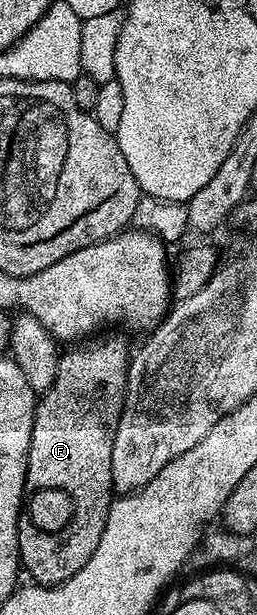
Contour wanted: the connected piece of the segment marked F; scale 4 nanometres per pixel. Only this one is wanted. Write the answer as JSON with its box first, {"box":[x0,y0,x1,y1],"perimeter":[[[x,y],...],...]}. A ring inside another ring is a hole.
{"box":[19,340,131,584],"perimeter":[[[96,340],[89,342],[94,344],[86,348],[73,346],[70,352],[61,352],[55,382],[40,393],[37,409],[33,412],[25,475],[27,495],[19,518],[19,550],[22,569],[26,573],[29,571],[28,579],[34,584],[62,584],[71,578],[71,574],[79,574],[79,570],[87,566],[91,554],[95,554],[95,546],[99,546],[99,538],[103,538],[107,514],[115,499],[111,450],[119,418],[125,409],[131,348],[129,352],[128,346],[121,340]]]}

